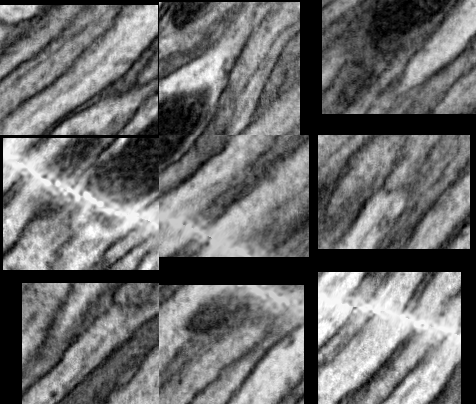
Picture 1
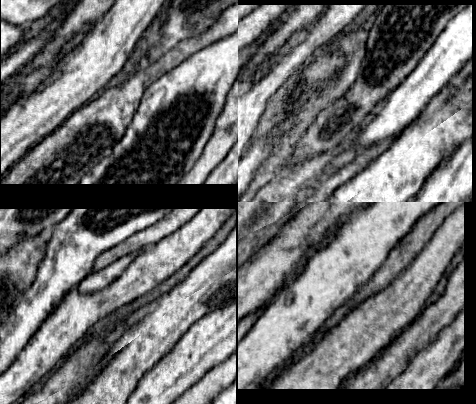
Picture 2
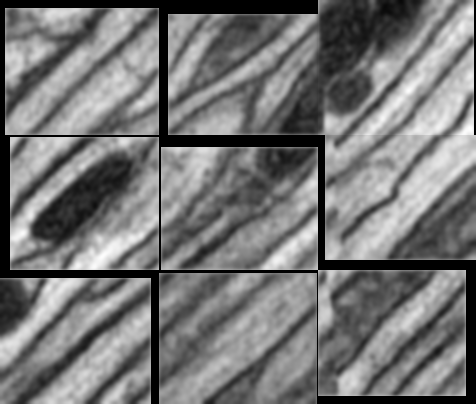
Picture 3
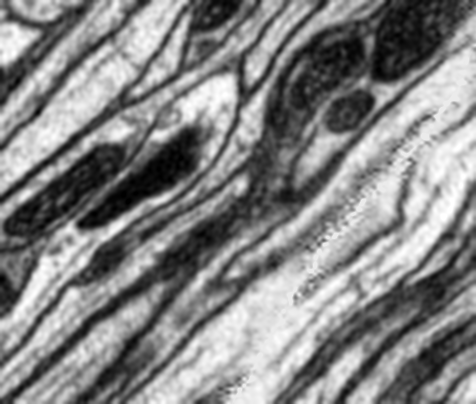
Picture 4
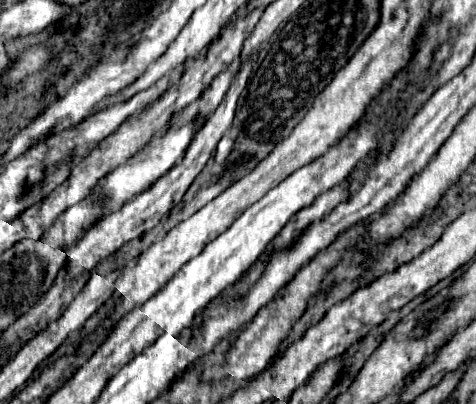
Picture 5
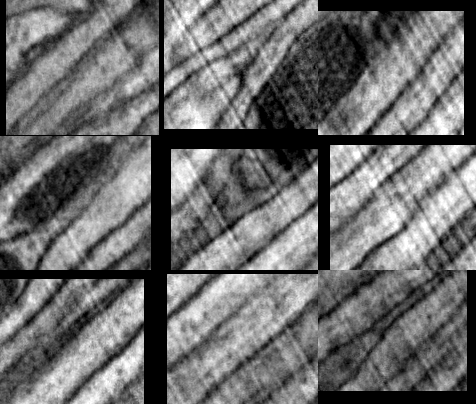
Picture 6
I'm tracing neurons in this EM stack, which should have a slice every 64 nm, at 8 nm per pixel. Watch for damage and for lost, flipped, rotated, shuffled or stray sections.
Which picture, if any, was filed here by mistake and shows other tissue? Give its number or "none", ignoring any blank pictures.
none

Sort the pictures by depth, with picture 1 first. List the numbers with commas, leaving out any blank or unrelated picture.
1, 2, 4, 3, 6, 5

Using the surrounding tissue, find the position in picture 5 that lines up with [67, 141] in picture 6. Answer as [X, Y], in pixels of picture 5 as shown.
[55, 135]

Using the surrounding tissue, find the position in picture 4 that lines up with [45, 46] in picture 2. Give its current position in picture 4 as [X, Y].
[52, 53]

